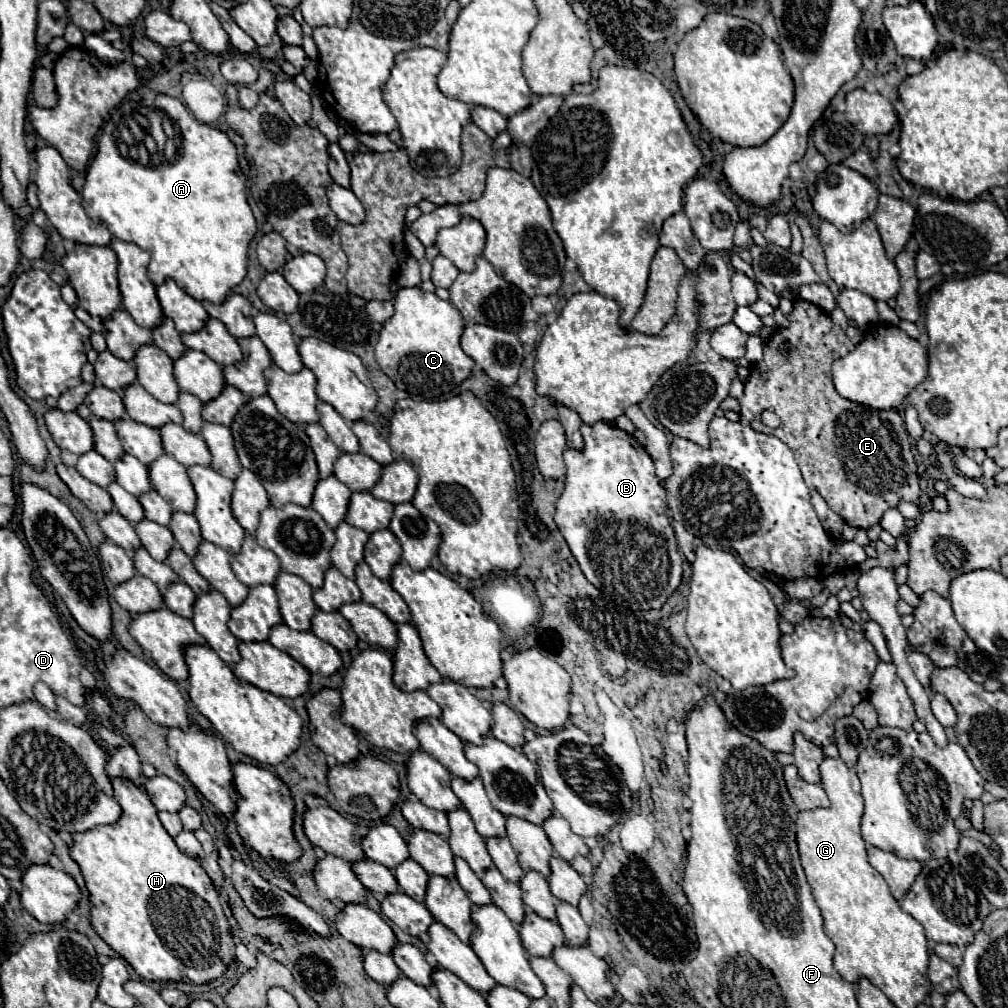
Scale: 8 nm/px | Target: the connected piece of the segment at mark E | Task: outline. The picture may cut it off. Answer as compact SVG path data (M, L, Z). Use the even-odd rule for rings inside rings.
M796 299L794 311L788 315L790 327L778 329L768 341L764 349L762 363L750 369L750 377L744 385L744 395L740 397L740 415L750 421L756 431L770 433L780 441L788 443L788 447L796 455L796 463L802 471L802 477L810 489L816 489L828 507L838 513L848 525L858 529L868 529L876 525L882 513L890 507L898 507L900 501L918 503L920 497L920 477L916 473L916 461L910 447L910 435L904 427L904 421L896 409L876 411L866 405L848 401L838 395L832 383L832 363L854 349L854 343L846 337L844 329L832 323L832 319L816 305ZM782 343L790 343L792 349L788 353L780 351ZM768 409L774 411L782 419L780 429L770 429L760 421L760 413Z

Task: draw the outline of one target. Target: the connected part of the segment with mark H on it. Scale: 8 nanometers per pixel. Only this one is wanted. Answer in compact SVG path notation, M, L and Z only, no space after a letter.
M112 779L112 787L114 799L122 807L122 817L112 825L98 825L76 833L70 849L72 859L80 865L84 875L92 907L102 909L90 911L92 927L146 981L184 981L200 985L220 979L228 965L236 961L236 945L210 877L196 859L180 853L174 839L160 823L158 811L146 791L126 779Z

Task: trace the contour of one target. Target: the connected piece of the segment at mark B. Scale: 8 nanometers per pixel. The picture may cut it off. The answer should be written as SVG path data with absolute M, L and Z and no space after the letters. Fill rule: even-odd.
M610 423L582 425L584 447L564 451L566 485L556 503L556 525L564 535L570 551L582 567L586 579L614 601L632 611L660 609L682 579L682 557L676 545L670 519L666 517L666 491L654 473L654 461L648 451L626 431Z

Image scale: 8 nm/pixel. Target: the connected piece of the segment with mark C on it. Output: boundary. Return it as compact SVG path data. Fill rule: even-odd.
M404 287L396 295L394 317L390 317L376 343L376 361L394 385L412 397L442 399L470 377L474 361L462 351L460 337L464 319L450 303L420 287Z

